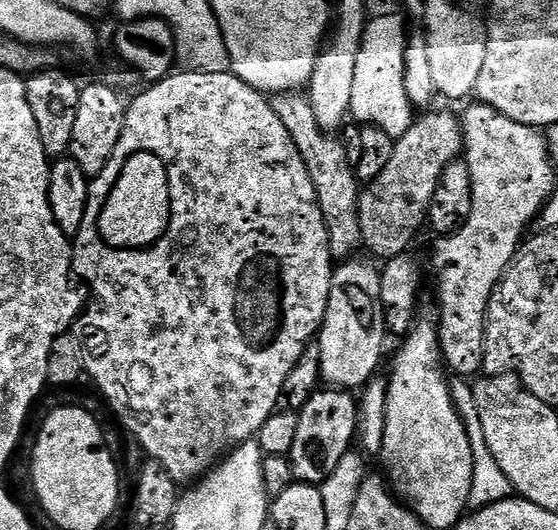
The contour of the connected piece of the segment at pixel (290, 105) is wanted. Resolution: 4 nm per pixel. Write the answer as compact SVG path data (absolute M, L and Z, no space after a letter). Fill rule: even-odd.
M283 92L273 97L272 103L276 118L284 122L284 130L288 130L292 142L296 142L296 150L300 150L300 158L304 158L304 166L308 166L308 174L312 178L312 186L318 195L318 205L329 232L331 257L338 262L345 261L357 253L354 252L357 248L363 247L358 213L360 181L356 165L348 162L345 143L337 135L326 132L316 122L309 95Z

